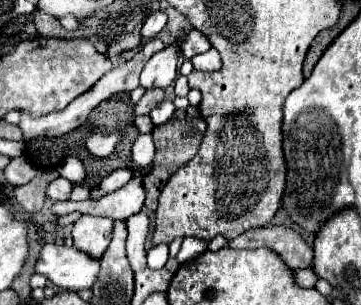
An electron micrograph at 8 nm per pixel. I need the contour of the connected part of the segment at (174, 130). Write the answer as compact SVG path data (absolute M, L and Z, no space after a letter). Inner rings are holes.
M187 107L183 111L175 111L173 117L161 125L161 127L155 127L153 129L153 141L155 141L155 159L151 163L151 169L149 173L143 177L143 187L145 187L145 209L147 211L155 211L157 209L157 197L161 193L161 187L165 185L165 181L171 177L171 173L181 167L185 161L189 161L197 149L199 149L199 143L197 143L197 135L201 135L205 131L205 121L201 121L201 115L199 115L199 109L197 107Z

